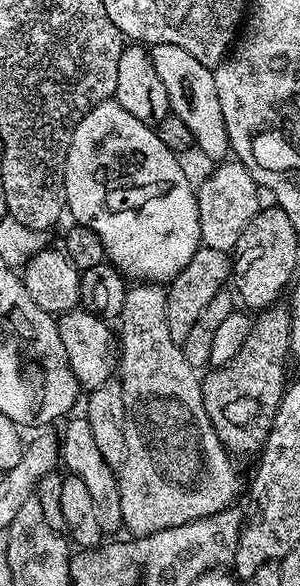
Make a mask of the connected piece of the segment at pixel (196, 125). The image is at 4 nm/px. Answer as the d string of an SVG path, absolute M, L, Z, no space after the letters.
M153 44L149 48L152 65L156 65L156 73L160 73L160 81L164 81L164 89L168 93L168 101L173 115L180 117L188 129L192 129L195 144L213 161L222 161L231 154L228 141L228 129L224 125L224 113L220 113L220 97L216 97L216 81L214 72L209 67L200 65L192 53L184 53L180 45Z

